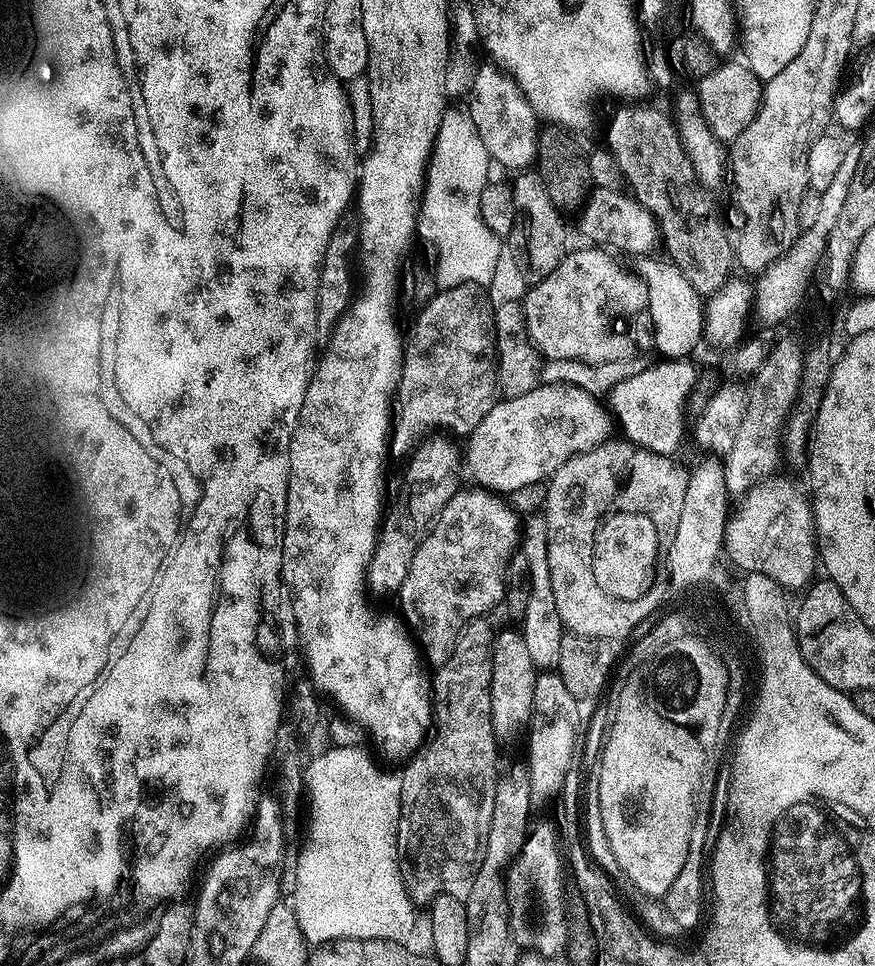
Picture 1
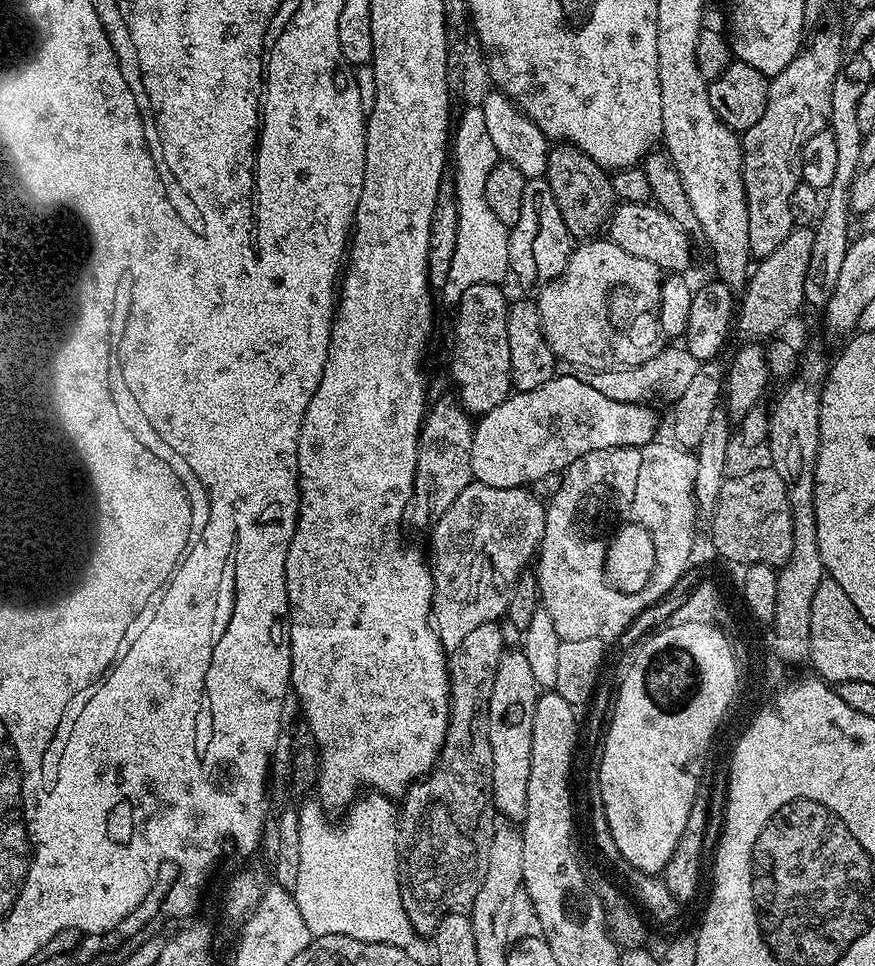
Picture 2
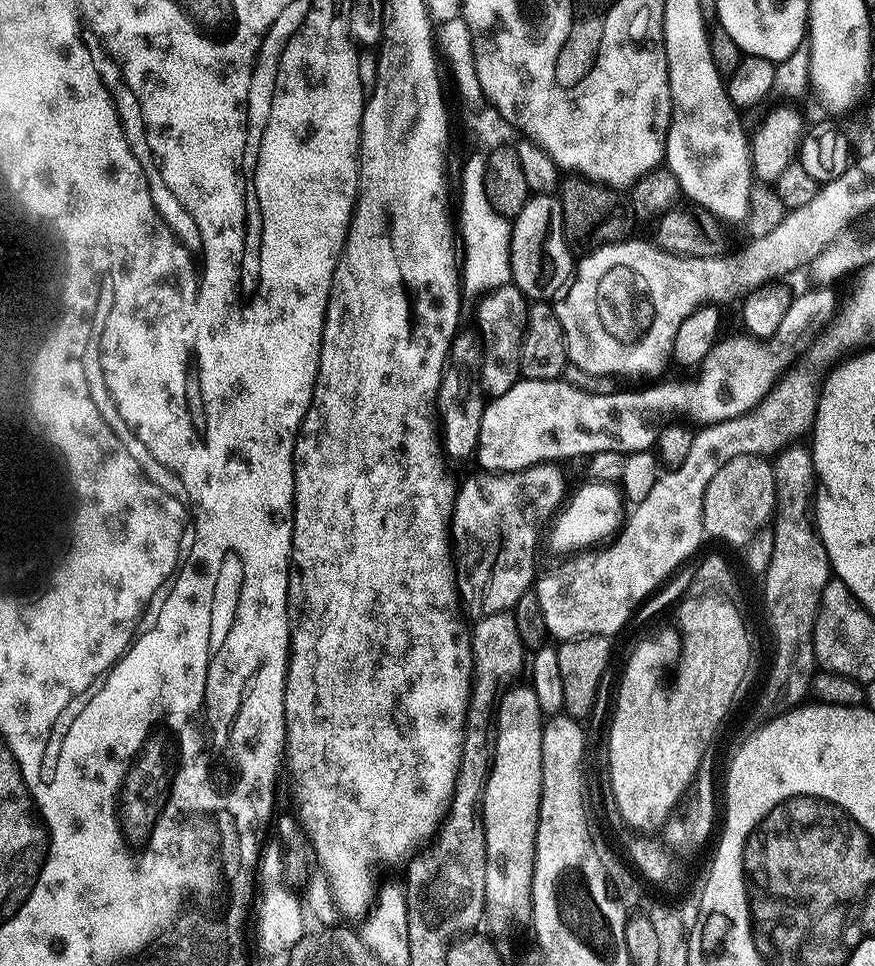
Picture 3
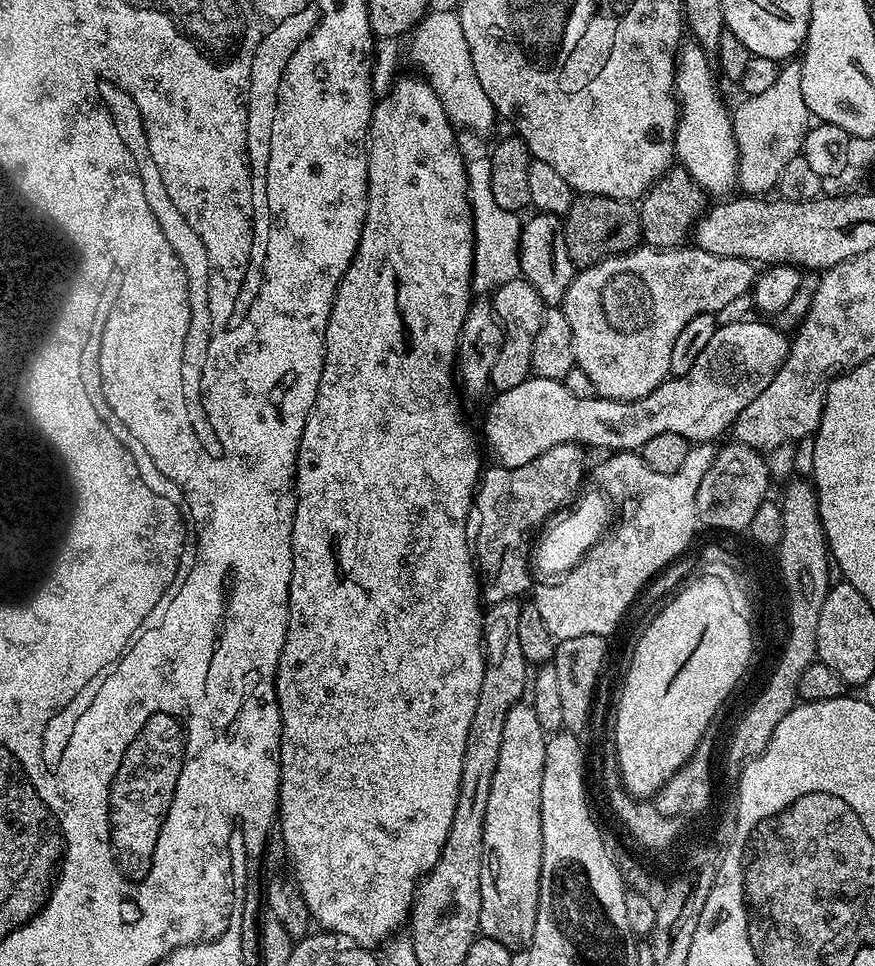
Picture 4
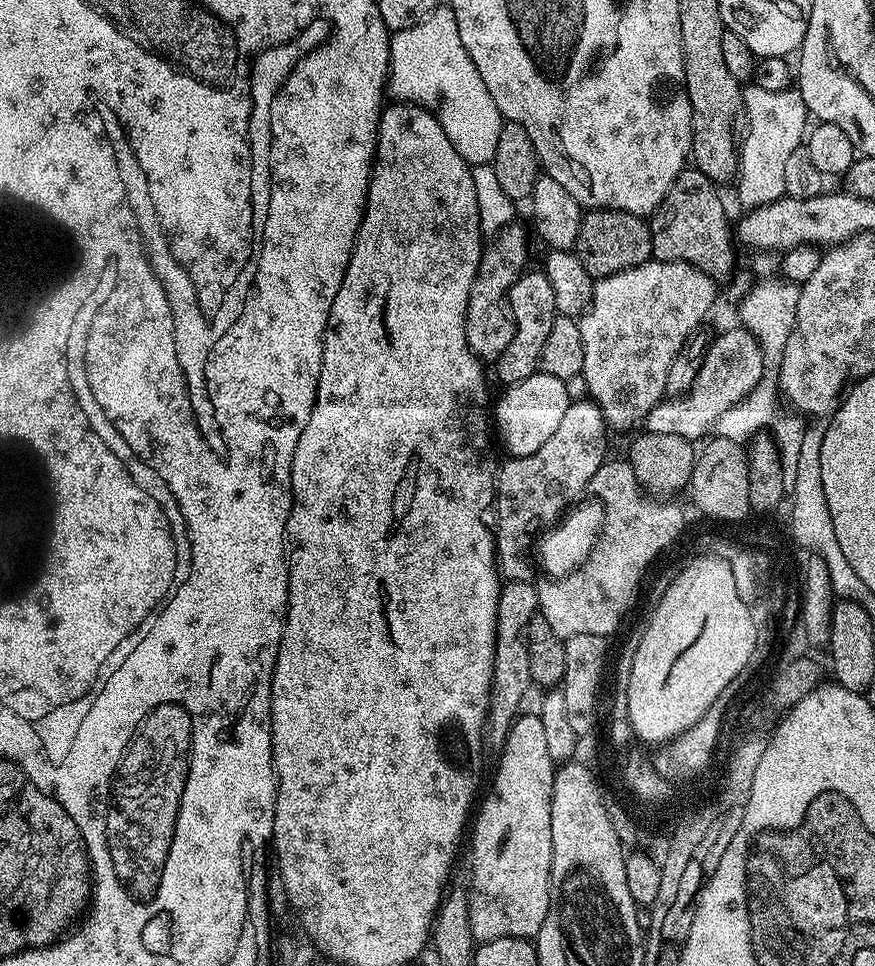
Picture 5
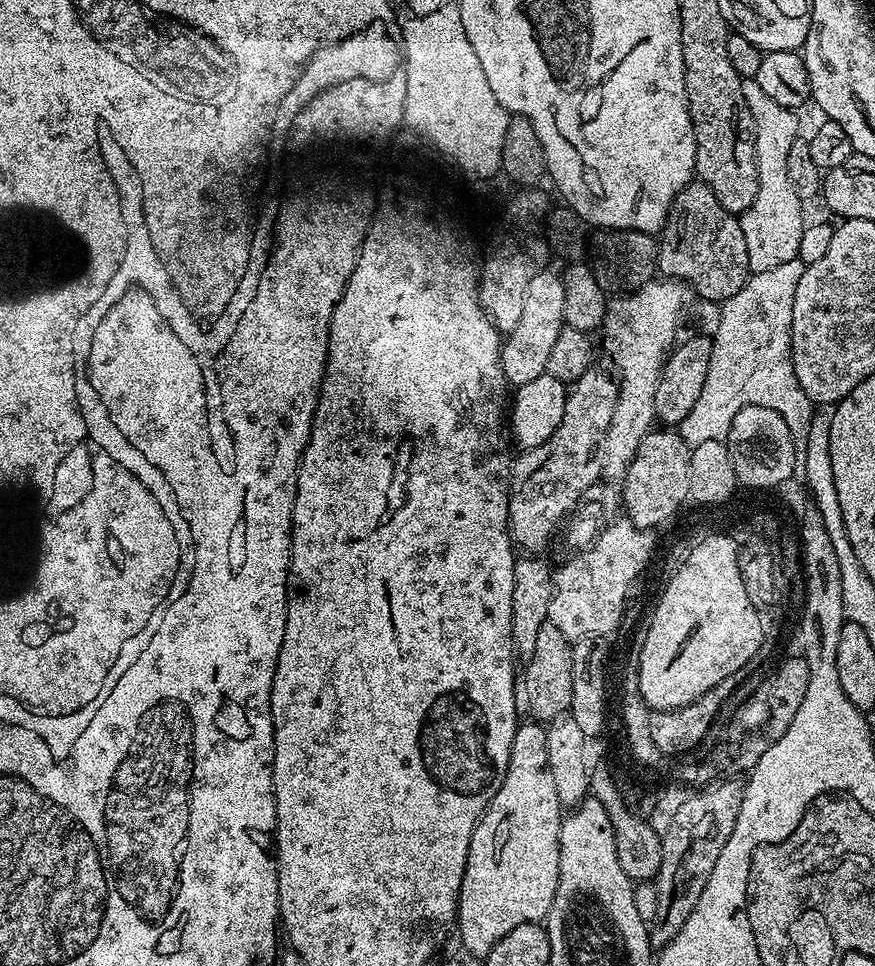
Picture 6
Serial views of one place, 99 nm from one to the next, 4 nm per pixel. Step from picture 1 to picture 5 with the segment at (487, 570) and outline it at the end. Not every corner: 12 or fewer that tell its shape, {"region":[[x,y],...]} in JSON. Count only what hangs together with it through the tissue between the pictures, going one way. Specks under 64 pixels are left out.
{"region":[[574,401],[534,454],[499,465],[496,567],[533,579],[524,551],[588,492],[604,412]]}

